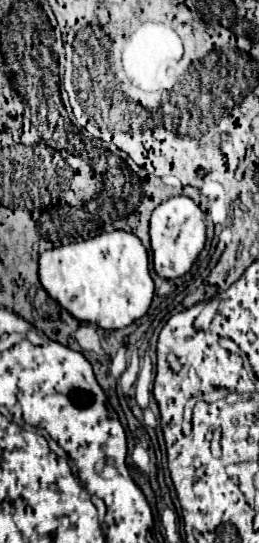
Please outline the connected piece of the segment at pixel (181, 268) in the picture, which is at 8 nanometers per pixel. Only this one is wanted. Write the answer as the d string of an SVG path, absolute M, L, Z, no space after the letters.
M184 195L166 199L152 213L150 239L152 239L154 271L162 279L182 277L192 267L192 263L200 255L200 251L204 247L204 241L206 241L206 225L204 225L202 209L190 197L184 197Z

